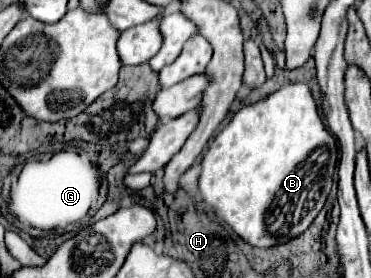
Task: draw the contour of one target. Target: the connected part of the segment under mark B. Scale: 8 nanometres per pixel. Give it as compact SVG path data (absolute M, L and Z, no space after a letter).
M289 83L265 99L239 109L213 139L203 157L199 191L207 205L255 247L273 247L301 235L323 209L337 165L337 143L321 121L317 101L307 83Z

